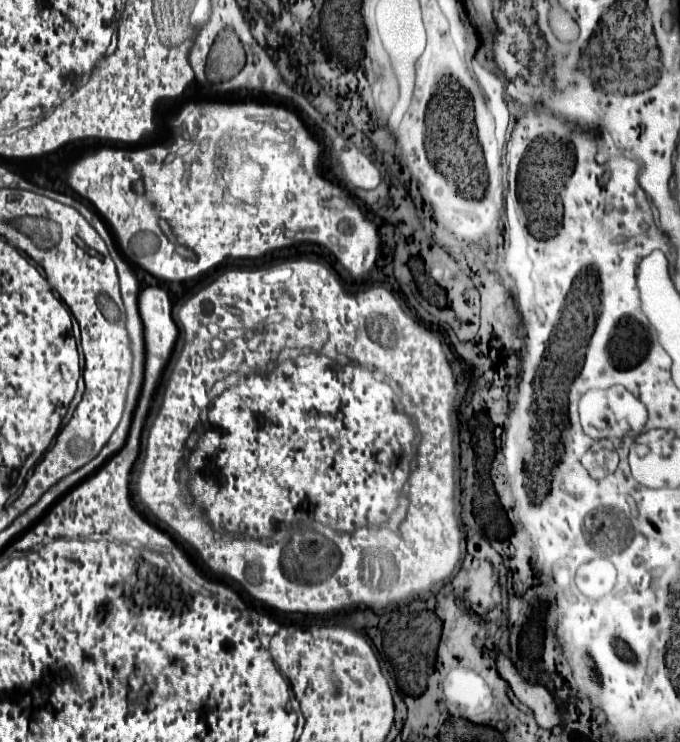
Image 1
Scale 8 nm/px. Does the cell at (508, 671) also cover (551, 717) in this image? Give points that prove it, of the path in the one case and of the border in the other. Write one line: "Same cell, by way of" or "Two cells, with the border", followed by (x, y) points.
Same cell, by way of (526, 696)

